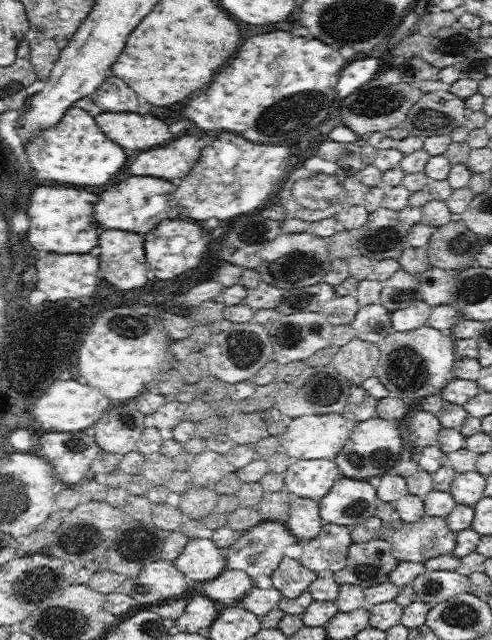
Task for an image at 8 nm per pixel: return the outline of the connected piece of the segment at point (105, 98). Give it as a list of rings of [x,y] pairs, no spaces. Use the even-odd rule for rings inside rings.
[[[109,76],[98,90],[91,94],[91,98],[103,112],[137,112],[139,98],[117,76]]]

